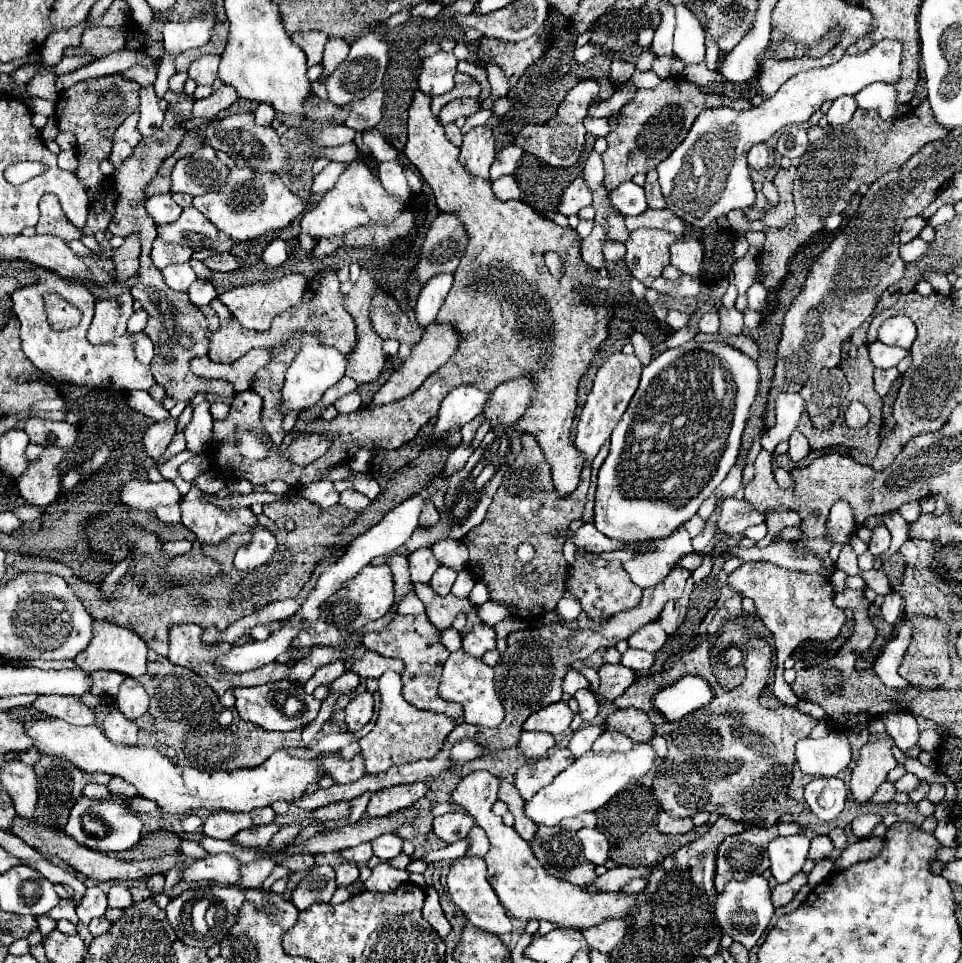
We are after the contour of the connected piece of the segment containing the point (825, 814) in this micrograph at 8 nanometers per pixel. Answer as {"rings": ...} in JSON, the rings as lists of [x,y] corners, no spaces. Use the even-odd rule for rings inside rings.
{"rings":[[[816,777],[806,785],[804,799],[818,819],[834,821],[844,809],[846,785],[838,777]]]}

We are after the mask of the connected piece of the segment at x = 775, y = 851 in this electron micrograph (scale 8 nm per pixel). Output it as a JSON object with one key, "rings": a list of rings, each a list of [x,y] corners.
{"rings":[[[804,833],[792,837],[776,837],[768,845],[770,871],[778,883],[786,883],[794,873],[802,871],[808,857],[810,839]]]}

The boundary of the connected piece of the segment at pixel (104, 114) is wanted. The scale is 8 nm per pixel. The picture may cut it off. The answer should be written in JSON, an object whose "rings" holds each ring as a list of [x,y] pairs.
{"rings":[[[106,75],[100,79],[86,79],[60,93],[56,103],[58,131],[70,131],[76,135],[76,141],[78,141],[76,155],[80,159],[76,175],[84,181],[88,189],[104,181],[100,163],[110,157],[114,131],[140,106],[138,89],[140,89],[138,83],[126,81],[120,75]]]}

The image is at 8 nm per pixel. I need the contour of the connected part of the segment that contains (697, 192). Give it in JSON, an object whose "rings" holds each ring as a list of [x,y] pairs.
{"rings":[[[880,41],[862,55],[844,55],[838,63],[790,77],[776,95],[762,101],[762,105],[748,111],[730,107],[712,107],[698,115],[686,139],[666,157],[658,167],[658,181],[666,197],[668,209],[694,227],[708,227],[720,215],[732,209],[752,207],[756,193],[752,187],[746,155],[752,145],[768,141],[778,129],[792,123],[806,123],[822,103],[834,101],[842,95],[856,95],[870,83],[896,83],[902,73],[902,45],[894,41]]]}

